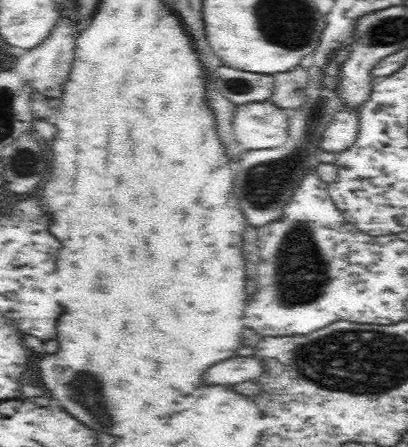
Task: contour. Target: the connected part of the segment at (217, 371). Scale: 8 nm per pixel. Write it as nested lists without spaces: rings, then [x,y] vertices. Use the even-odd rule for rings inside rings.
[[[227,358],[217,364],[211,364],[201,374],[201,384],[205,386],[232,386],[234,384],[251,381],[261,372],[261,364],[255,358]]]

